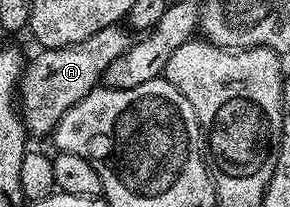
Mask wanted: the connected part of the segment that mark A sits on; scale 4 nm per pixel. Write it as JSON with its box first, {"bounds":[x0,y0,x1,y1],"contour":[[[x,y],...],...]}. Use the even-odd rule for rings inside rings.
{"bounds":[17,25,132,136],"contour":[[[116,25],[101,29],[93,33],[93,37],[85,37],[85,41],[68,47],[40,50],[40,55],[24,66],[17,84],[17,103],[21,108],[24,128],[30,134],[32,131],[35,135],[50,136],[62,115],[91,90],[100,86],[107,67],[113,65],[113,61],[121,57],[121,53],[125,53],[132,42],[132,36],[122,26]]]}

